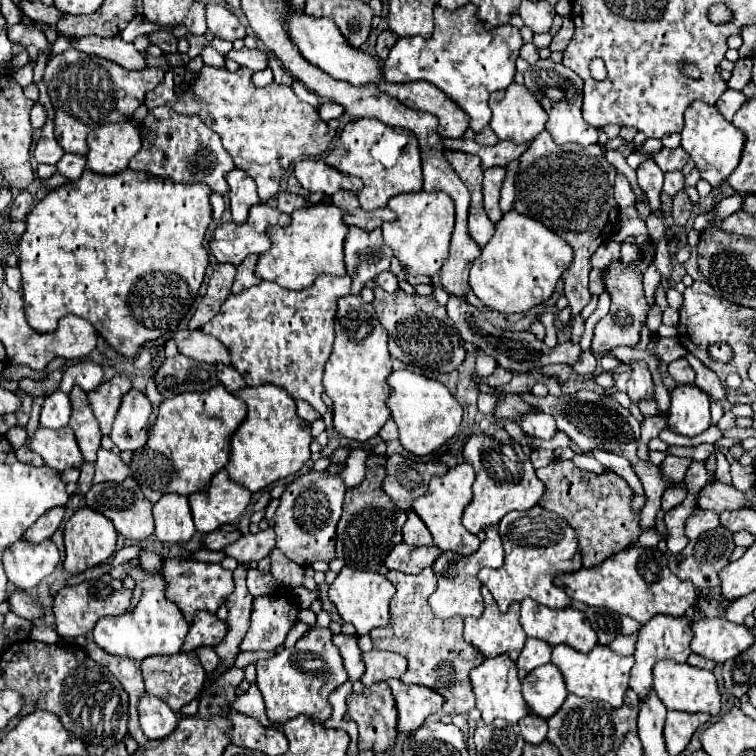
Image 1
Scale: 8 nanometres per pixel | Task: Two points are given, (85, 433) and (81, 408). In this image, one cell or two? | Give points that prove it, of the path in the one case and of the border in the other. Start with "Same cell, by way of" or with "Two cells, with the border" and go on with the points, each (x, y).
Same cell, by way of (90, 426)

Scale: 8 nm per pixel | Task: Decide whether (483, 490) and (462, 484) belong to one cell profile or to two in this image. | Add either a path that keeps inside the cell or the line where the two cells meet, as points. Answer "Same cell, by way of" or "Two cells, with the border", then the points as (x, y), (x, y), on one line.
Two cells, with the border (461, 460), (466, 461), (475, 470), (475, 482), (472, 486), (473, 498), (464, 510), (462, 524), (468, 532), (477, 535)

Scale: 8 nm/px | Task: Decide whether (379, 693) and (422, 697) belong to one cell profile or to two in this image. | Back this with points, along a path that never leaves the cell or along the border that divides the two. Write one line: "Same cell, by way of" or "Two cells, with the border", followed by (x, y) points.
Two cells, with the border (387, 681), (387, 683), (390, 685), (390, 688), (392, 689), (392, 694), (394, 695), (396, 706), (398, 709), (399, 731)

